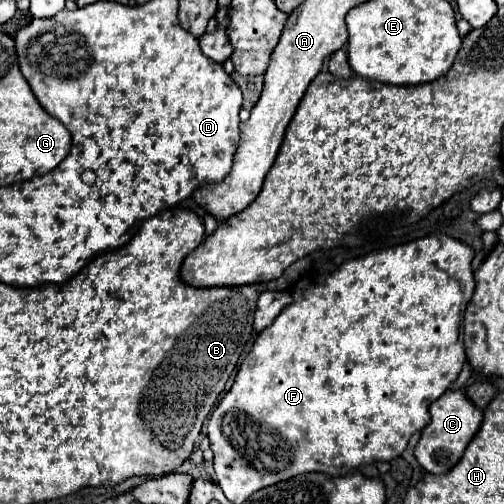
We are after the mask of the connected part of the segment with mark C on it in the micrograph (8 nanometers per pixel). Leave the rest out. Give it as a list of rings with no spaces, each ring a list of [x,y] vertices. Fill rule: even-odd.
[[[464,388],[460,390],[448,390],[438,400],[430,404],[430,424],[422,430],[422,436],[414,448],[414,456],[420,462],[424,470],[430,474],[444,474],[450,468],[456,466],[456,462],[462,458],[468,442],[474,438],[482,424],[482,410],[476,408],[472,402],[468,402],[468,396]]]

